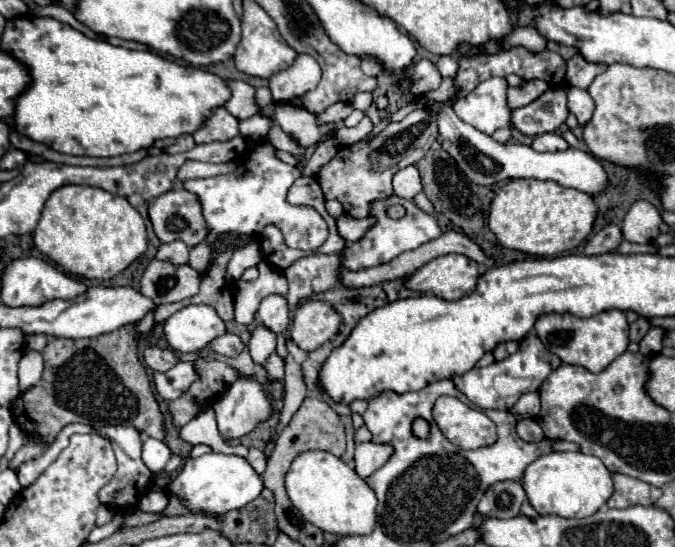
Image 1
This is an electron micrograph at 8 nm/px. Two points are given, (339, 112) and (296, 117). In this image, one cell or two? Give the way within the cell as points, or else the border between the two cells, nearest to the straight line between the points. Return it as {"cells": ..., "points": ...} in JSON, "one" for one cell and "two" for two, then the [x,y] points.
{"cells":"two","points":[[316,115],[316,120],[318,121],[319,125],[334,123],[338,126]]}

